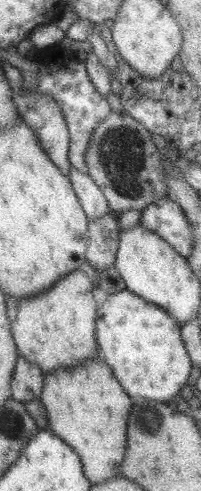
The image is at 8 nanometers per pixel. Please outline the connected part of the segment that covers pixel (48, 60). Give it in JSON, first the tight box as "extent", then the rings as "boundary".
{"extent":[22,43,111,174],"boundary":[[[60,43],[37,50],[37,53],[35,50],[27,58],[37,63],[38,79],[32,85],[32,88],[26,89],[22,87],[22,90],[26,90],[26,94],[34,92],[36,97],[42,97],[42,94],[44,94],[44,96],[50,96],[50,100],[56,100],[56,104],[60,106],[60,112],[64,116],[68,138],[70,138],[70,141],[68,141],[70,167],[88,174],[86,163],[84,163],[84,154],[86,153],[86,148],[88,148],[92,130],[96,129],[96,125],[100,124],[100,121],[104,120],[111,110],[108,105],[108,99],[96,92],[96,88],[88,79],[84,62],[80,62],[74,52],[62,49]]]}

